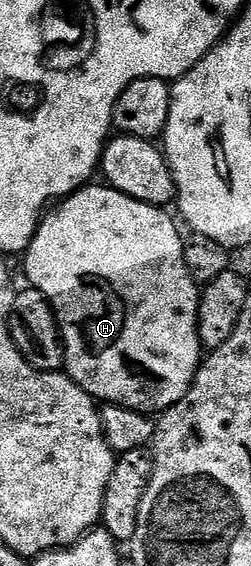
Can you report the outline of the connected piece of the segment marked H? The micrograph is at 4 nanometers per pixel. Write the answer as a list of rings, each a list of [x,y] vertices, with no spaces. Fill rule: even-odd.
[[[84,186],[77,192],[71,193],[58,205],[56,212],[48,211],[39,222],[39,229],[35,232],[33,242],[27,247],[22,257],[23,268],[27,271],[26,283],[36,288],[51,304],[55,316],[59,320],[59,331],[63,333],[63,358],[65,361],[66,375],[81,390],[90,394],[92,400],[103,404],[116,404],[122,408],[132,408],[138,412],[148,414],[162,414],[168,408],[172,408],[191,388],[195,380],[195,374],[199,371],[201,357],[205,349],[199,342],[199,297],[200,285],[189,274],[185,266],[185,250],[183,249],[184,233],[179,233],[180,225],[176,217],[167,213],[166,207],[149,202],[141,202],[124,192],[118,192],[116,188],[102,186],[103,188],[91,188]]]

